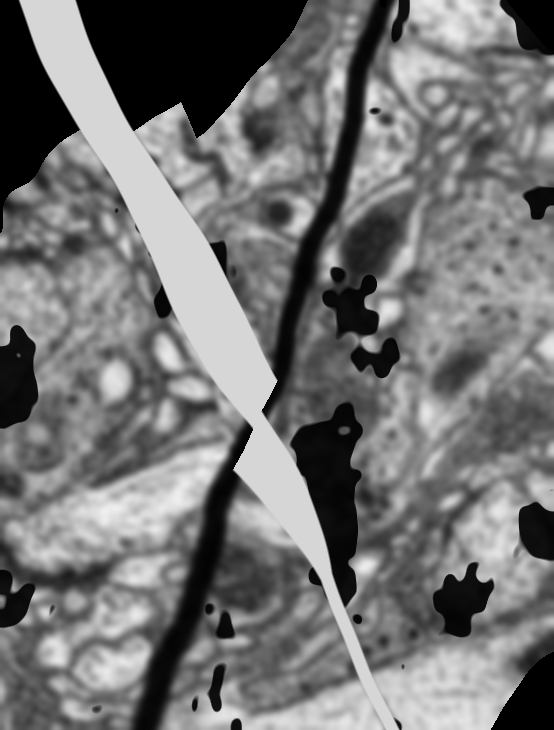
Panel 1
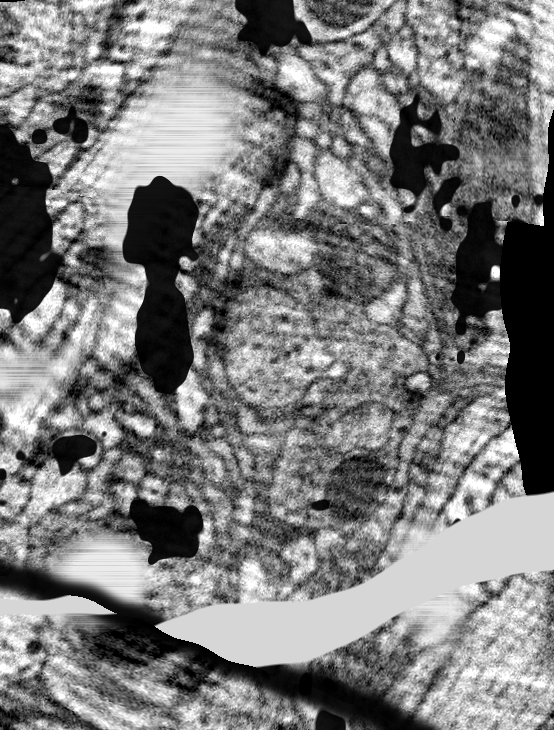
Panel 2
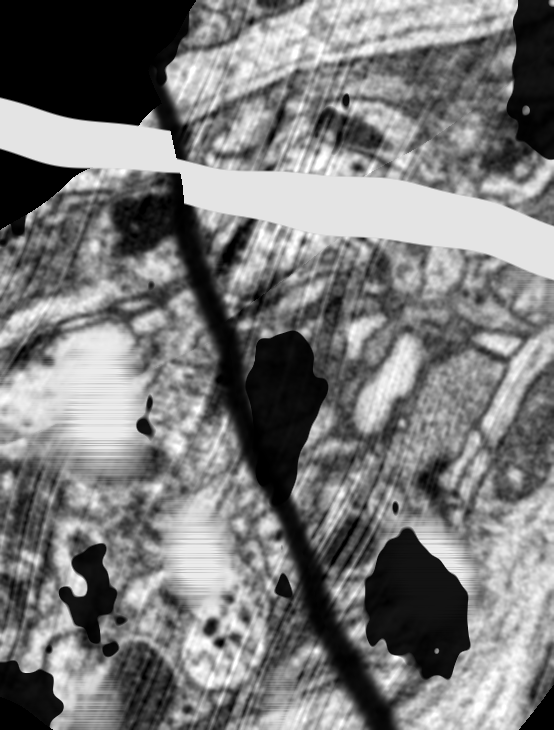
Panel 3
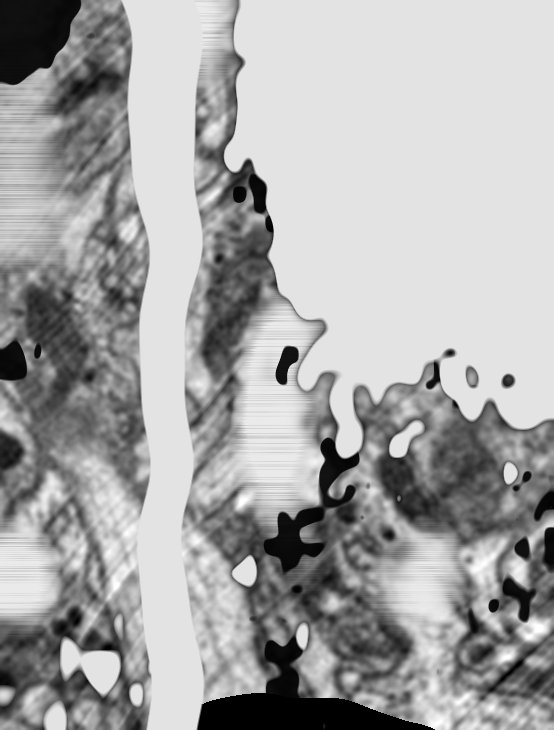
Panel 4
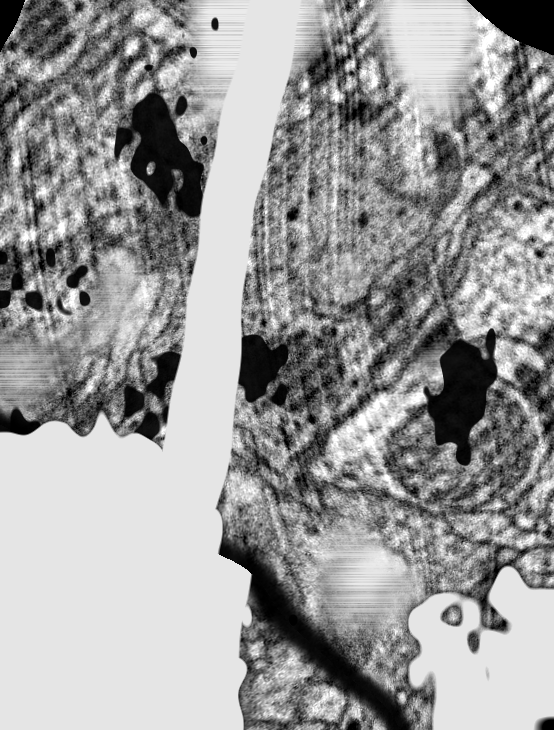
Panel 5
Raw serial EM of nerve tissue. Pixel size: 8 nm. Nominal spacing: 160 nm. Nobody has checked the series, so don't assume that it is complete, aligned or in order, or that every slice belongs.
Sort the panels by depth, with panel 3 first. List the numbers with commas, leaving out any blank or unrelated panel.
3, 2, 4, 5, 1

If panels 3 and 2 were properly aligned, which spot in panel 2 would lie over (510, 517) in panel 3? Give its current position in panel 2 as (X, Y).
(476, 365)

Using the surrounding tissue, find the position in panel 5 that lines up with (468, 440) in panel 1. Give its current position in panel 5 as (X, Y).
(163, 292)

